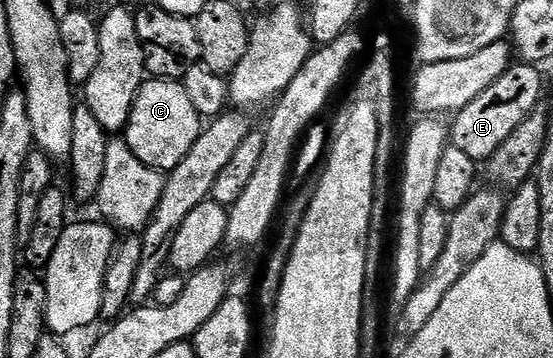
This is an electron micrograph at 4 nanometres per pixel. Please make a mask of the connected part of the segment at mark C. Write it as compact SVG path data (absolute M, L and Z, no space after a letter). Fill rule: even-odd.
M151 77L144 82L143 88L137 93L133 113L125 128L125 140L127 147L139 161L151 166L154 170L169 173L177 165L181 165L181 161L185 161L185 157L189 157L189 149L193 149L199 132L203 130L204 126L204 120L197 113L197 108L193 105L193 100L189 98L189 93L183 87L182 82Z

